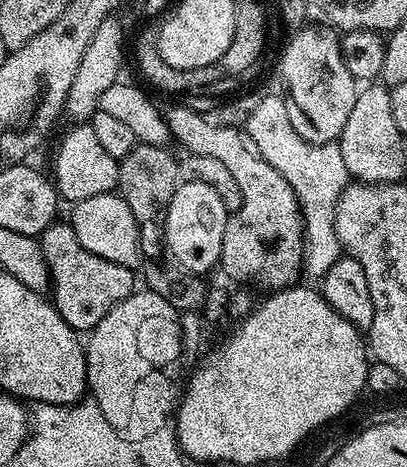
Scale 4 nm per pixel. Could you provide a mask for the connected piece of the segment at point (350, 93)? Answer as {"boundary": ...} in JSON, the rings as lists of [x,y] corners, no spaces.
{"boundary":[[[304,26],[294,33],[295,36],[283,48],[283,57],[279,60],[279,80],[283,83],[286,99],[289,101],[289,122],[293,130],[314,145],[330,145],[338,141],[341,130],[353,111],[353,102],[357,91],[357,82],[345,66],[343,51],[339,45],[340,33],[330,26],[310,28]]]}

